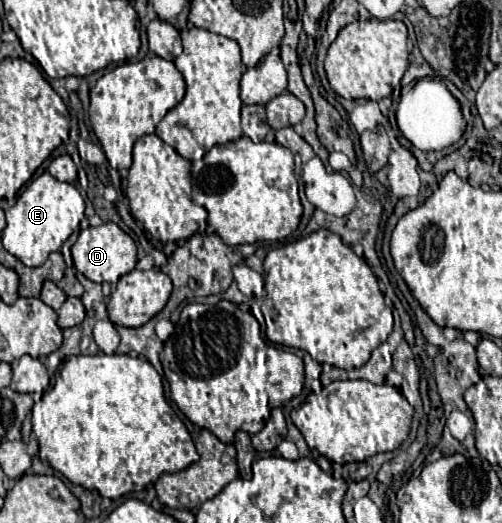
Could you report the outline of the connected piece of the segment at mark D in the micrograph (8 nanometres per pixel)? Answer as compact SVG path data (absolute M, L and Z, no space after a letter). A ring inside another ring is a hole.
M103 223L99 227L83 229L79 233L75 245L71 247L71 253L73 253L73 263L75 263L77 271L95 283L107 281L107 283L115 285L123 275L133 271L135 263L137 263L135 241L115 223Z

